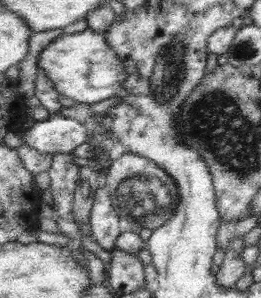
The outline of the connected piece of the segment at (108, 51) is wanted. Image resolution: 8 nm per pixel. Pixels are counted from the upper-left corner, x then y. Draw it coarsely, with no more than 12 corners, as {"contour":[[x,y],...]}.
{"contour":[[106,35],[55,39],[38,67],[65,97],[125,93],[125,63]]}

